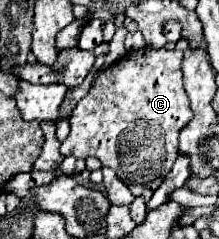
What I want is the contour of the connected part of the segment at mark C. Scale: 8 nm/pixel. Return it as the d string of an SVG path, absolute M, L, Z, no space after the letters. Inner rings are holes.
M144 48L138 52L126 54L122 60L102 70L90 92L76 104L70 116L70 134L62 142L60 152L64 156L88 158L96 156L104 166L110 166L118 178L130 188L134 196L142 196L146 202L154 194L154 188L166 178L176 156L178 156L178 134L190 122L192 108L182 84L182 52L178 50L154 50Z

